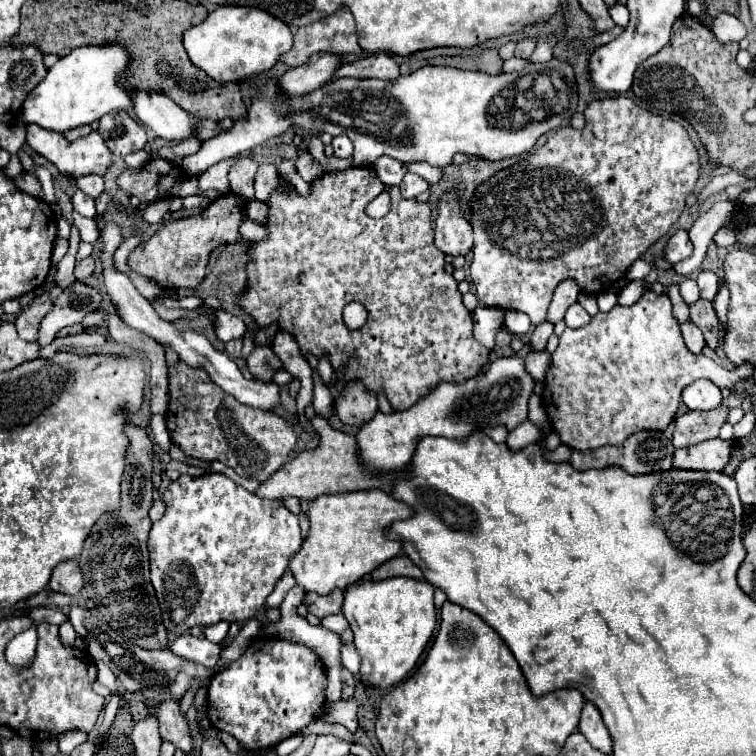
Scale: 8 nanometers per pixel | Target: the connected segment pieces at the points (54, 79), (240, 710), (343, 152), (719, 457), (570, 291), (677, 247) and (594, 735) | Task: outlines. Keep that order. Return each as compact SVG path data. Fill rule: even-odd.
M103 45L103 47L79 47L73 49L67 57L61 57L43 77L43 81L27 95L25 105L21 107L21 117L23 123L35 123L43 129L49 131L57 131L57 133L65 133L69 129L81 127L85 123L95 123L99 121L105 113L111 111L119 111L131 109L131 97L129 97L129 89L119 87L117 85L117 77L127 69L129 65L129 53L125 53L125 49L121 45Z
M257 635L249 641L245 653L235 659L229 667L217 671L211 677L207 689L207 717L215 729L221 729L233 735L239 745L249 751L261 751L267 747L277 745L279 741L301 733L309 723L317 721L323 713L325 705L325 665L321 665L321 657L313 653L307 645L289 643L277 637Z
M333 137L333 143L331 145L335 149L335 155L339 158L349 158L353 155L353 143L347 137Z
M711 439L693 447L677 449L673 457L673 469L685 471L723 471L729 461L731 443L723 439Z
M563 281L557 289L555 289L555 295L553 295L553 301L549 305L549 311L547 311L547 321L549 323L557 323L563 319L567 307L577 299L579 295L579 287L575 285L575 281Z
M677 231L675 235L671 235L665 249L663 249L663 255L671 265L687 259L691 253L693 253L693 245L689 241L687 231Z
M589 701L585 703L579 725L581 725L579 731L587 737L587 741L593 747L603 751L605 755L613 753L613 749L611 749L611 735L607 733L607 727L605 727L605 723L601 719L601 713L599 713L599 709L593 703L589 703Z

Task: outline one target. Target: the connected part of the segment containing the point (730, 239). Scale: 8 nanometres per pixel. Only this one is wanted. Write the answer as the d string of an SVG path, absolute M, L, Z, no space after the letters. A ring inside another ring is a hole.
M722 227L719 231L717 231L713 240L718 246L724 247L731 246L737 242L735 232L725 227Z

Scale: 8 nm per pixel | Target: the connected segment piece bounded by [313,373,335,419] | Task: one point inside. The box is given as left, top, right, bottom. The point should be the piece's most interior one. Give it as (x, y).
(322, 399)

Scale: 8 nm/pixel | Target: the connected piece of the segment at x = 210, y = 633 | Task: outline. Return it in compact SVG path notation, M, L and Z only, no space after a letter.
M219 621L217 625L209 625L205 627L205 637L209 641L221 641L229 631L229 621Z

